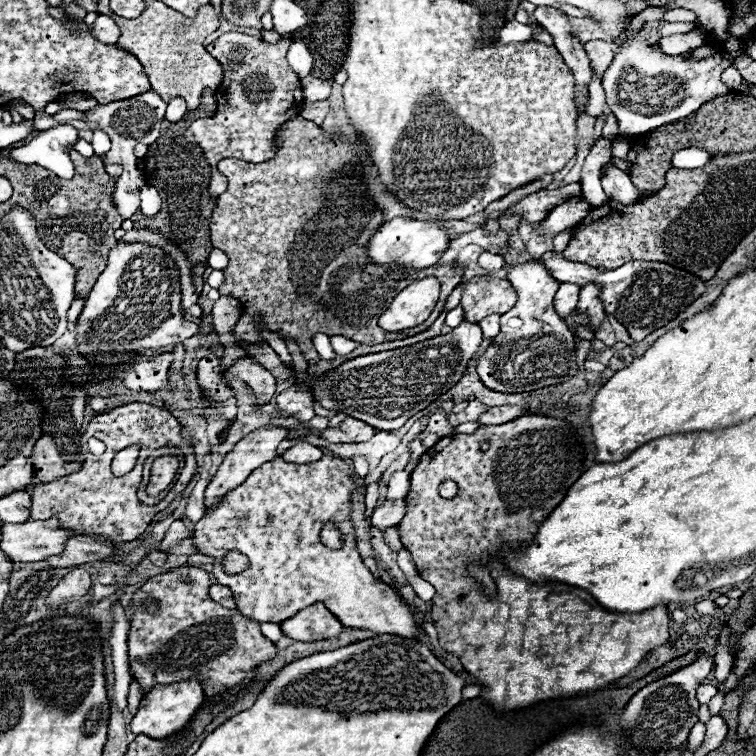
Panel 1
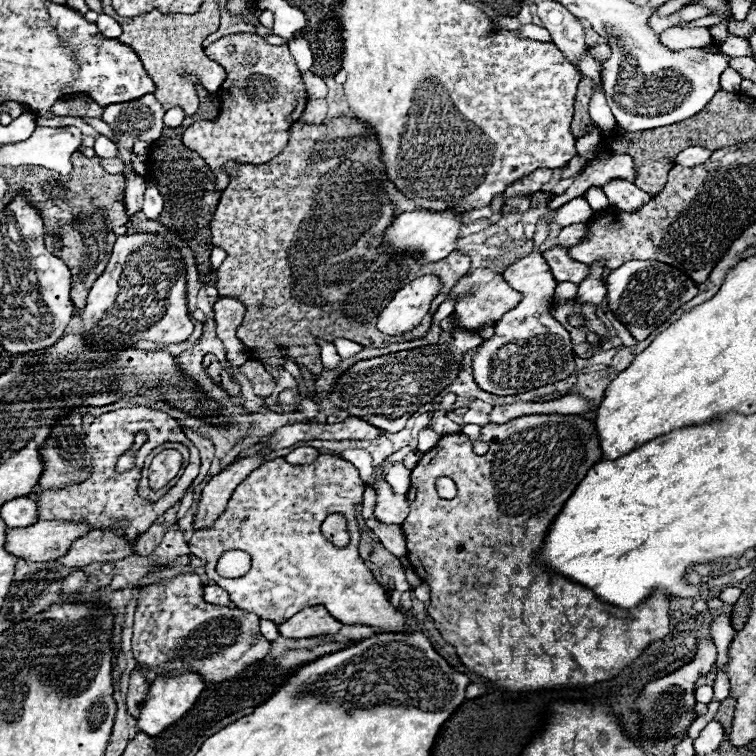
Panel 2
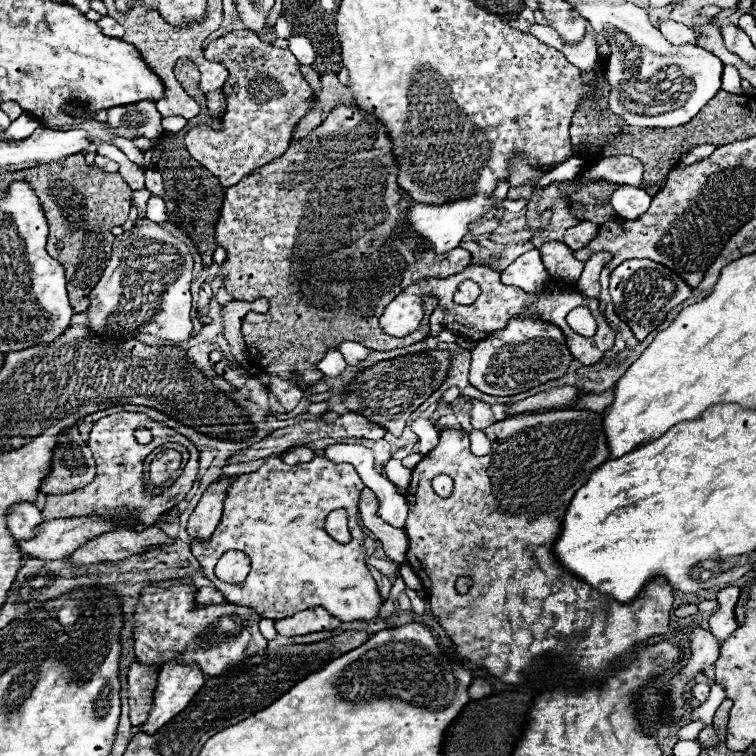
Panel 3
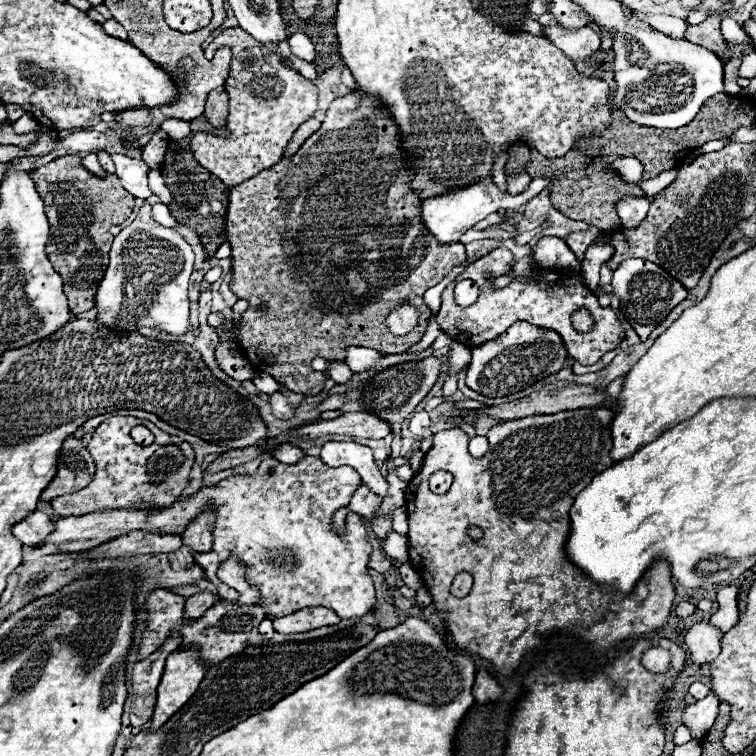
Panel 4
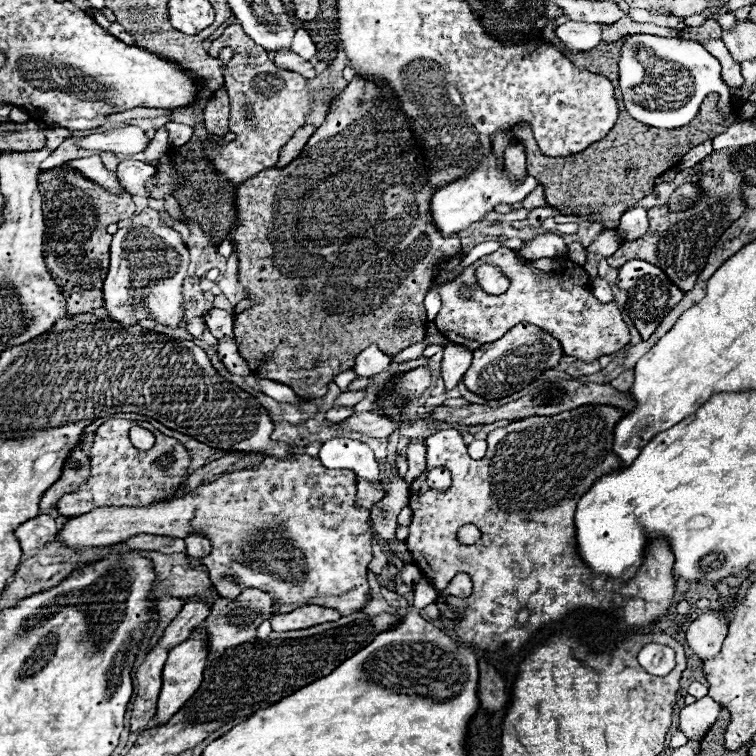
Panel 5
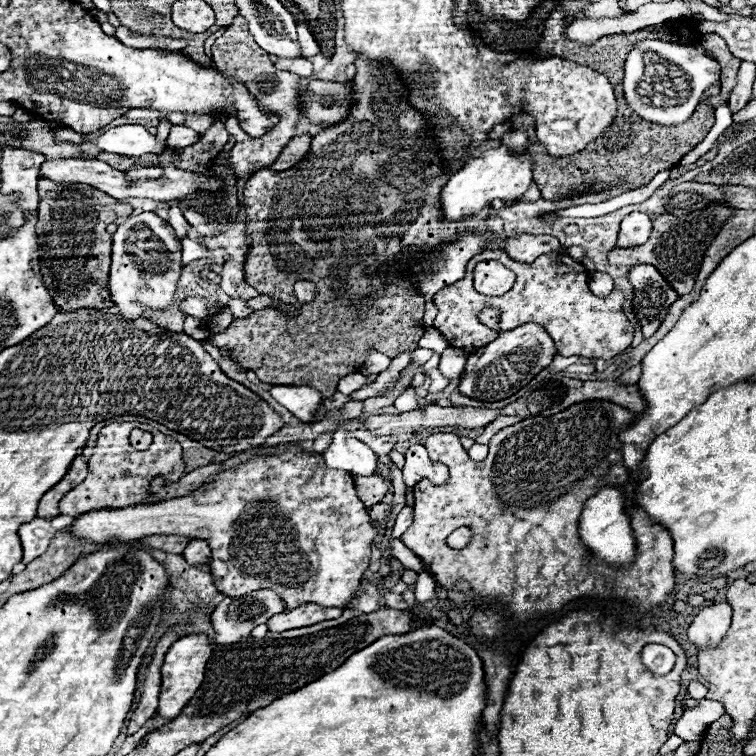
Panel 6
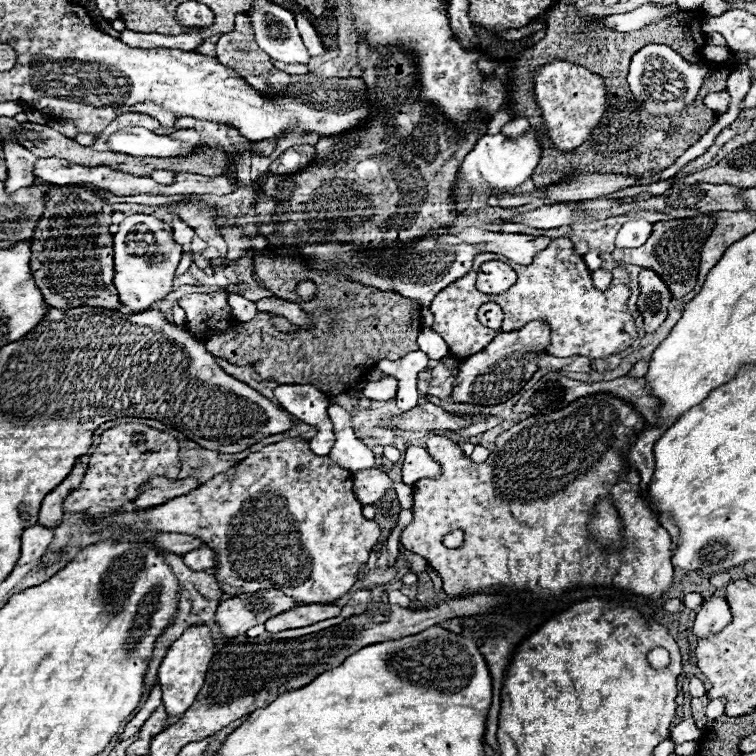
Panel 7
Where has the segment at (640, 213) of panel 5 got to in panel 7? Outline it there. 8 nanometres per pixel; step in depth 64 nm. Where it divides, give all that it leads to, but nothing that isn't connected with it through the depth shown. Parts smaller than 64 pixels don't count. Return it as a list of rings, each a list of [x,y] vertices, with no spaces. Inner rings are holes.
[[[630,218],[616,236],[616,248],[638,248],[648,240],[652,224],[644,218]]]

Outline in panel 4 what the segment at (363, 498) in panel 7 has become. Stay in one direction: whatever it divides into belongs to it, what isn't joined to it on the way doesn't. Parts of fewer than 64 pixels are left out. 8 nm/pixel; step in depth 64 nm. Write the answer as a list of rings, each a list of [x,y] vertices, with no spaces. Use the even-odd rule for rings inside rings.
[[[360,486],[358,490],[356,490],[356,496],[352,498],[352,502],[350,502],[350,510],[352,512],[356,512],[356,514],[360,514],[368,524],[372,522],[372,518],[376,516],[376,512],[378,512],[378,506],[380,506],[380,498],[376,496],[376,494],[372,494],[366,486]]]

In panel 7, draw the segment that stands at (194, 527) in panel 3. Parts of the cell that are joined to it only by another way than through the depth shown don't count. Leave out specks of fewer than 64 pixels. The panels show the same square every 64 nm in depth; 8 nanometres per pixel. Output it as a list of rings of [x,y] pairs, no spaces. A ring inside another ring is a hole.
[[[206,544],[196,548],[196,550],[190,550],[188,554],[184,554],[184,562],[192,570],[206,570],[206,568],[214,568],[216,566],[214,552]]]

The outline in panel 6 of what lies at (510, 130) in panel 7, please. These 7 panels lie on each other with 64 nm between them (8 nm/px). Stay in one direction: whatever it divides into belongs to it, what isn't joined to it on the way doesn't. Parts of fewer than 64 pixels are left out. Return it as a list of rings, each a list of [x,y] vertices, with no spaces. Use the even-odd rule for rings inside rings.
[[[512,130],[502,138],[502,144],[506,146],[508,152],[524,152],[528,148],[528,138],[524,130]]]

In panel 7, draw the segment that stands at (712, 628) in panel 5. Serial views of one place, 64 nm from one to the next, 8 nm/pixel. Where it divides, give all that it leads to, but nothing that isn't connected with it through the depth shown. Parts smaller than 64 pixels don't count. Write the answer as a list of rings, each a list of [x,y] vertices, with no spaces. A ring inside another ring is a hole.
[[[704,598],[702,610],[696,614],[692,634],[702,640],[712,634],[718,634],[730,622],[730,608],[726,598]]]

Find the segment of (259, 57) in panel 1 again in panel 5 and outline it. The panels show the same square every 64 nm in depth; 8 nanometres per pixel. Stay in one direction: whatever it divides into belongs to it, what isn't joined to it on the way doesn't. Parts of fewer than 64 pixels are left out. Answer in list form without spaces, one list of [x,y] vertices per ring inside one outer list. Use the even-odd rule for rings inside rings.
[[[234,20],[224,30],[224,34],[210,44],[208,54],[216,58],[224,46],[230,46],[234,50],[232,60],[224,68],[224,88],[228,90],[232,108],[230,132],[234,132],[236,138],[228,144],[220,144],[216,140],[206,138],[200,142],[200,146],[208,164],[222,178],[230,180],[232,184],[242,184],[248,178],[256,176],[260,170],[276,166],[280,150],[292,138],[292,134],[300,126],[304,126],[306,116],[312,112],[314,92],[306,78],[302,78],[296,72],[278,68],[268,58],[268,52],[264,52],[262,46],[248,38],[238,20]]]

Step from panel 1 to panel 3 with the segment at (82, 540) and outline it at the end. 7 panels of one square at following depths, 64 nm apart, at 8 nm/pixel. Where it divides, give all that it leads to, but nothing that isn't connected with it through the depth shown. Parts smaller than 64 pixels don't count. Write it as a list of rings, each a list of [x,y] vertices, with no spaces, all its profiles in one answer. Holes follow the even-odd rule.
[[[158,526],[146,528],[142,532],[114,530],[114,532],[106,532],[106,534],[100,534],[84,542],[78,550],[72,552],[70,558],[66,558],[66,562],[72,562],[72,566],[88,566],[96,562],[116,562],[132,554],[142,554],[148,550],[148,546],[164,546],[170,542],[172,538],[168,538]]]

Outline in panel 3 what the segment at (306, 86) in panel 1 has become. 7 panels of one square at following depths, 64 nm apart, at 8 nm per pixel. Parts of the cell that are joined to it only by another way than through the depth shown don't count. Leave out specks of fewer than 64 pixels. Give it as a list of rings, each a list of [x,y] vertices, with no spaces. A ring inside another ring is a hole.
[[[300,65],[299,67],[302,75],[308,80],[308,84],[312,86],[314,94],[320,96],[320,75],[311,66]]]

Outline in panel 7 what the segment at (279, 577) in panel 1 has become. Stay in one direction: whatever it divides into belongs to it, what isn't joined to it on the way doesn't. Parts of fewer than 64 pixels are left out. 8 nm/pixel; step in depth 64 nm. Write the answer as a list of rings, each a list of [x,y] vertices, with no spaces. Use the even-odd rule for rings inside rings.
[[[298,438],[264,446],[260,452],[244,458],[238,466],[216,474],[190,494],[172,498],[172,502],[148,510],[124,510],[104,518],[92,518],[88,526],[94,532],[116,526],[136,536],[154,536],[160,532],[192,534],[202,538],[214,550],[218,560],[216,580],[224,594],[240,596],[274,588],[296,598],[296,604],[334,604],[338,598],[348,594],[358,580],[360,568],[368,562],[372,546],[380,538],[378,524],[362,516],[362,504],[356,500],[352,490],[352,474],[334,466],[328,456],[316,456],[310,446]]]

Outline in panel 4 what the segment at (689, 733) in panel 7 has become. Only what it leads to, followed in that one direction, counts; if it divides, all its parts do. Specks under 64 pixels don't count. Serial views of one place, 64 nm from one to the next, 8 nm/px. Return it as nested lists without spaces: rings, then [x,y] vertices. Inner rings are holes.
[[[710,692],[704,700],[690,704],[684,710],[684,724],[692,730],[692,736],[696,740],[706,736],[706,732],[712,728],[718,714],[718,704],[720,704],[720,698],[714,692]]]

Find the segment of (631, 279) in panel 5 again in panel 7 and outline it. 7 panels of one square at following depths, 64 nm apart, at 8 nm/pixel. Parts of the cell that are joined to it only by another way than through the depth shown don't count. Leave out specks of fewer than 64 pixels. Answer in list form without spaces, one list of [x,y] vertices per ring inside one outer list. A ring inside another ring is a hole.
[[[648,268],[638,272],[638,284],[640,284],[638,310],[644,318],[644,330],[646,334],[650,334],[666,320],[672,294],[668,286],[658,278],[658,274]]]

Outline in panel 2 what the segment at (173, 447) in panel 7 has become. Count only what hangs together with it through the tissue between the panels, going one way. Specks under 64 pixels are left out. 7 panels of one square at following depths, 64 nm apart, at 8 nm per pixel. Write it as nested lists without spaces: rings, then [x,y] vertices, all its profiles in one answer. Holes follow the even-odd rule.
[[[148,406],[120,408],[120,410],[114,410],[114,412],[98,416],[90,424],[90,428],[86,432],[84,446],[86,448],[96,448],[96,450],[90,450],[90,454],[92,454],[92,474],[90,474],[90,478],[82,480],[80,484],[68,484],[66,488],[56,488],[56,490],[42,488],[36,494],[38,518],[52,518],[52,520],[66,520],[66,522],[68,520],[72,520],[72,522],[88,522],[88,526],[94,526],[96,530],[118,530],[118,532],[124,532],[124,536],[130,538],[130,542],[136,540],[142,532],[146,532],[160,514],[164,514],[178,500],[182,500],[182,496],[190,488],[192,480],[198,476],[198,468],[200,468],[200,464],[198,464],[200,462],[198,460],[198,452],[196,452],[194,444],[184,436],[184,432],[178,426],[178,422],[174,418],[170,418],[168,414],[164,414],[160,410],[152,410]],[[138,432],[146,432],[148,440],[136,452],[136,464],[134,464],[134,468],[128,470],[128,472],[124,472],[124,474],[118,474],[114,470],[116,460],[118,460],[120,454],[124,454],[134,444],[134,436]],[[166,442],[184,444],[190,450],[192,460],[184,468],[184,474],[178,478],[176,492],[168,492],[156,504],[150,504],[150,502],[144,502],[138,496],[140,470],[142,470],[142,464],[144,464],[146,456],[156,446],[166,444]]]

